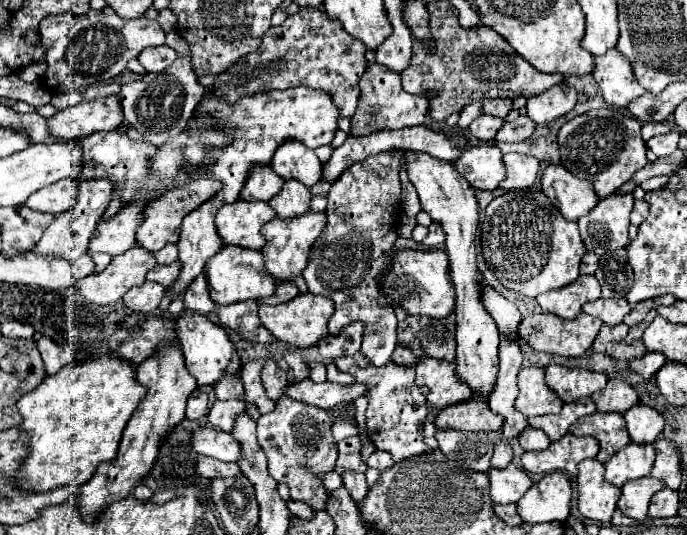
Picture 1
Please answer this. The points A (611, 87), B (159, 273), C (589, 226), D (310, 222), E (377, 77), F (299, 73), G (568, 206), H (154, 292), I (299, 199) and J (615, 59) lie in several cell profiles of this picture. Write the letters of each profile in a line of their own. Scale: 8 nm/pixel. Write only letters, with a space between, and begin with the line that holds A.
A J
B
C
D
E
F
G
H
I

